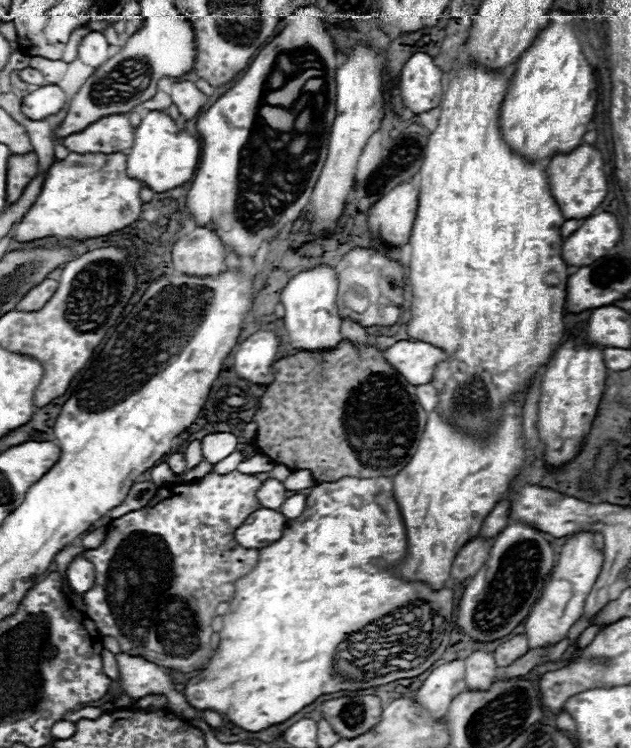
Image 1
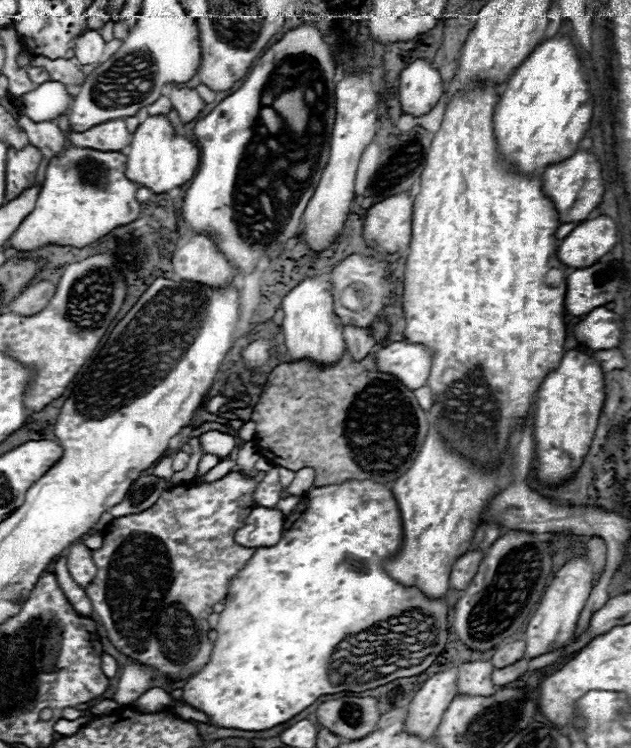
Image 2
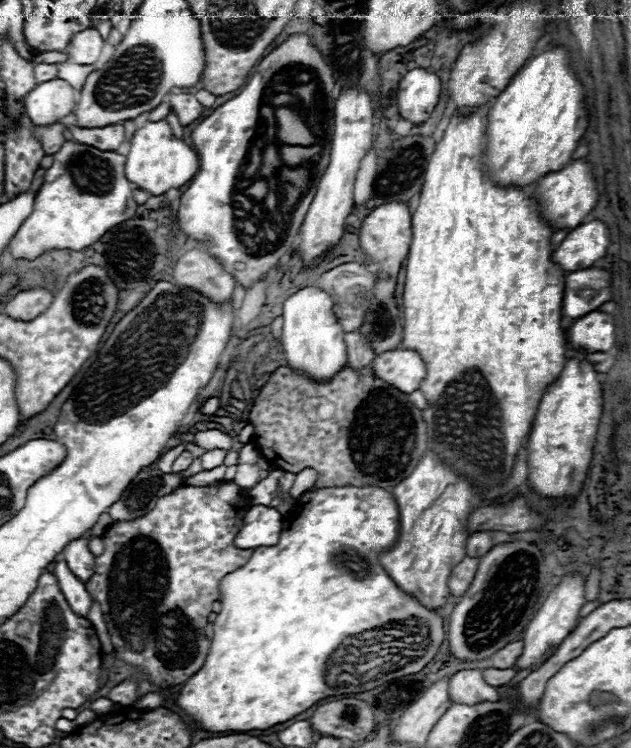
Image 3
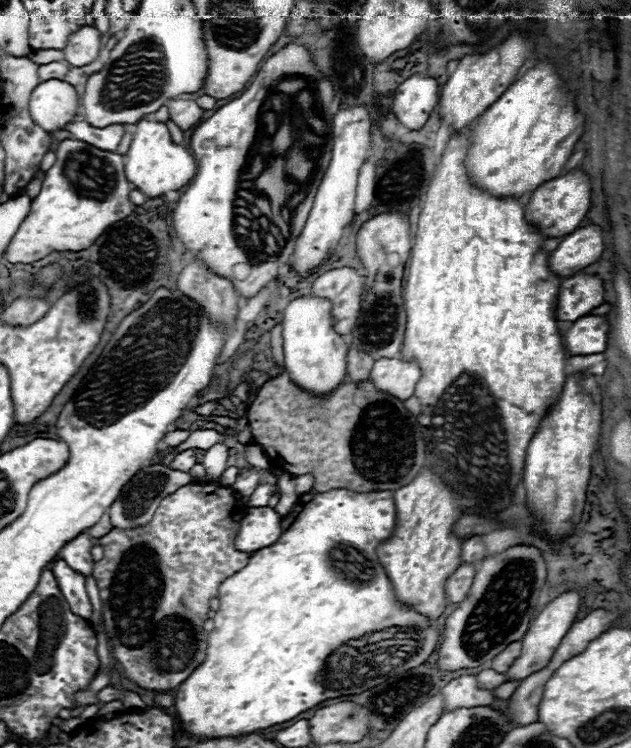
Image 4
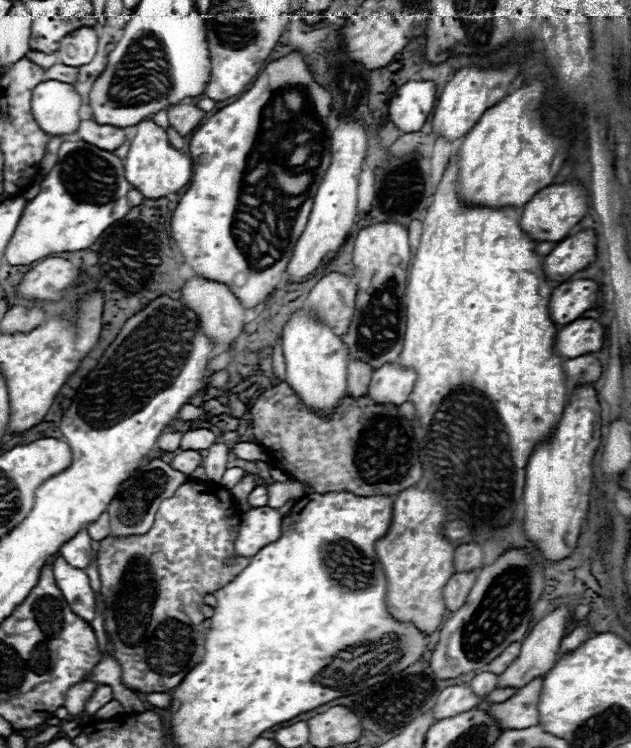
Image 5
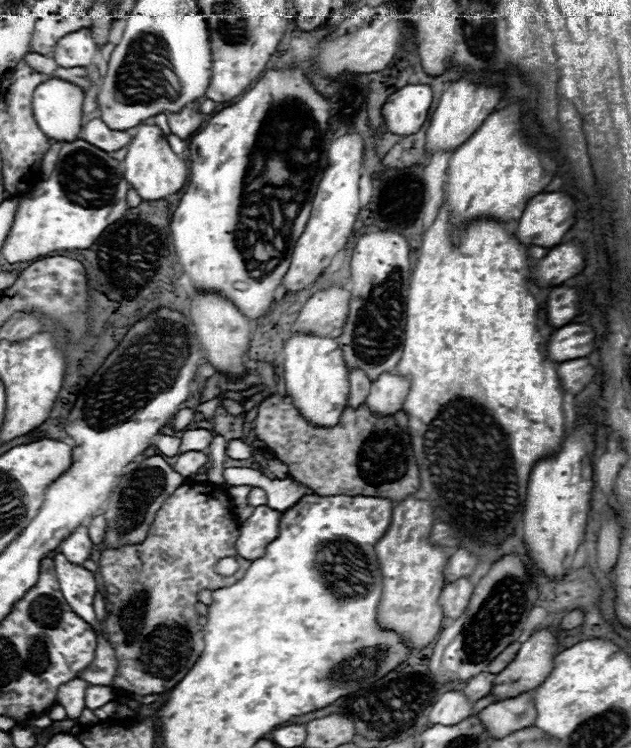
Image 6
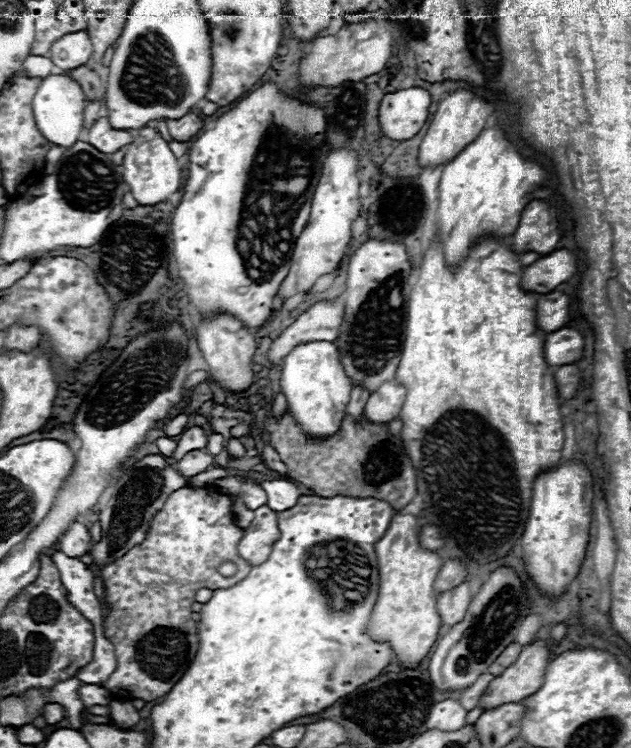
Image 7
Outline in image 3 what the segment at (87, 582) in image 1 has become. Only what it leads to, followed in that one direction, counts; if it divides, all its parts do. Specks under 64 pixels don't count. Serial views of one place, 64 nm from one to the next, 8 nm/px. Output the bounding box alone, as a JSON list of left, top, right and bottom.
[60,536,94,582]

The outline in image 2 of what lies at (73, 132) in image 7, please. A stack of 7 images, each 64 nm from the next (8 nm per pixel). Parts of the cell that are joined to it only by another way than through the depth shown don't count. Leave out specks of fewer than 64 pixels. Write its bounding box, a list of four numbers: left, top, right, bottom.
[22,82,72,122]

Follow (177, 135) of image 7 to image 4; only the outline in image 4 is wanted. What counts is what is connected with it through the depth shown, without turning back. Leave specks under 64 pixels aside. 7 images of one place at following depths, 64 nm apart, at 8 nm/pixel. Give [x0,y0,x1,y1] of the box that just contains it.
[166,100,202,130]

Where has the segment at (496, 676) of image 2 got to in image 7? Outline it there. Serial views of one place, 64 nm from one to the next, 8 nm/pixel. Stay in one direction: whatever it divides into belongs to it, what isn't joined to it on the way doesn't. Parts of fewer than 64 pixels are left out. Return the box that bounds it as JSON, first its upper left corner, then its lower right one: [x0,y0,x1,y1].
[458,674,494,712]

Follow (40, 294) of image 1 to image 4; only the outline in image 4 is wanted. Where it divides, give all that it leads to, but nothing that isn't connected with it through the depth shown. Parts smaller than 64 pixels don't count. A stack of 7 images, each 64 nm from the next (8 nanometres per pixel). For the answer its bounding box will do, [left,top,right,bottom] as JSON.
[2,298,50,326]

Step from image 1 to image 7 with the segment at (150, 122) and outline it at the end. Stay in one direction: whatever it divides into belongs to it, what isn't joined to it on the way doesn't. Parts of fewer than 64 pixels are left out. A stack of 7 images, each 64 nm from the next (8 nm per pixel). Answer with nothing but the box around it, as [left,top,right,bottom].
[122,126,182,206]

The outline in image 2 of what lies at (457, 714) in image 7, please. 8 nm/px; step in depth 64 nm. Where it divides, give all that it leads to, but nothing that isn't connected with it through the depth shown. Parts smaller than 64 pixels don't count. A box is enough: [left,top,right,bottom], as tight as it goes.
[458,662,496,696]

